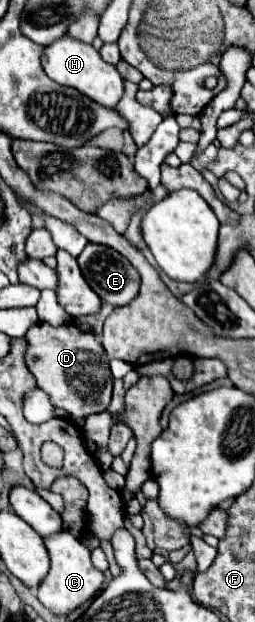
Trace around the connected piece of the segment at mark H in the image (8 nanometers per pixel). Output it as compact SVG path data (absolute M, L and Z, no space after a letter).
M68 34L62 36L60 40L52 42L50 46L46 46L44 56L42 56L42 66L54 82L76 88L78 92L86 94L90 100L98 102L100 106L116 108L116 104L120 102L120 98L124 94L124 78L120 76L116 66L104 62L102 56L94 50L94 46L72 40Z

